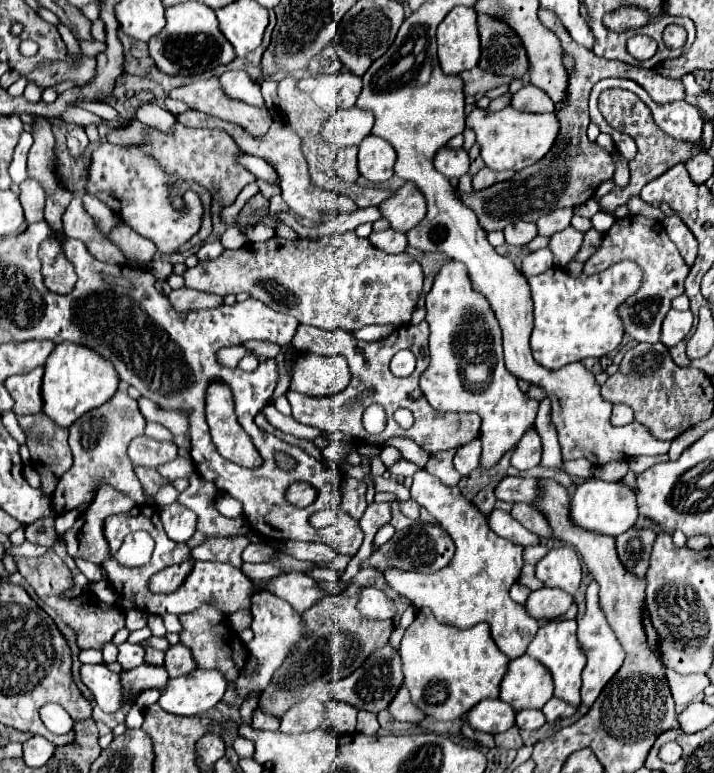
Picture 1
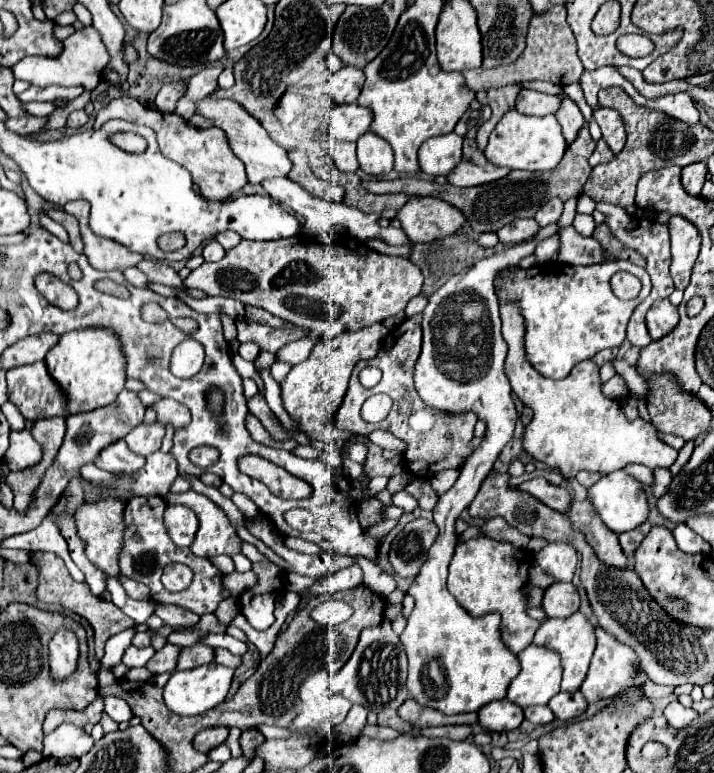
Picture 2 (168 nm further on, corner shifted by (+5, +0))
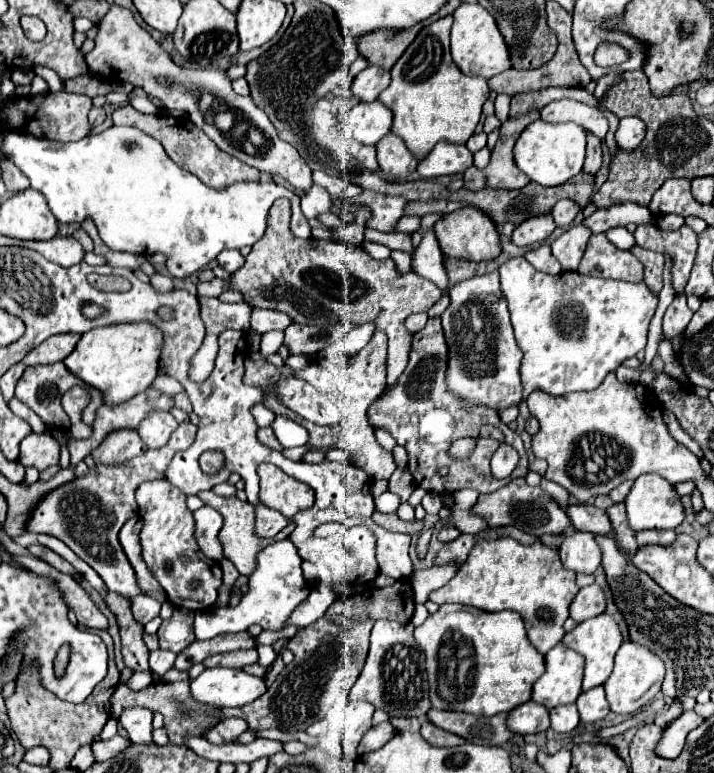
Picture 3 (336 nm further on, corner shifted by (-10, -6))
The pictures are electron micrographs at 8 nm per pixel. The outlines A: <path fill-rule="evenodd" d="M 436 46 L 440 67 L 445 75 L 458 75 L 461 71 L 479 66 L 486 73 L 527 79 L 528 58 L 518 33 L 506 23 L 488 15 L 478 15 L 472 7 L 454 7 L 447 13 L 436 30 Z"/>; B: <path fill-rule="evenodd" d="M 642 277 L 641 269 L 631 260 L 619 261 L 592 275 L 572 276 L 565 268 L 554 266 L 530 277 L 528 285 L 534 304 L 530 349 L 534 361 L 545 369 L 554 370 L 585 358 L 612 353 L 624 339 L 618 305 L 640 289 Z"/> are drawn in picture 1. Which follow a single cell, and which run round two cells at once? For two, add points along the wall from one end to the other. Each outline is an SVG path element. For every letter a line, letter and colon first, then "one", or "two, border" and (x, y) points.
A: two, border (478, 15), (476, 18), (479, 35), (478, 65)
B: one

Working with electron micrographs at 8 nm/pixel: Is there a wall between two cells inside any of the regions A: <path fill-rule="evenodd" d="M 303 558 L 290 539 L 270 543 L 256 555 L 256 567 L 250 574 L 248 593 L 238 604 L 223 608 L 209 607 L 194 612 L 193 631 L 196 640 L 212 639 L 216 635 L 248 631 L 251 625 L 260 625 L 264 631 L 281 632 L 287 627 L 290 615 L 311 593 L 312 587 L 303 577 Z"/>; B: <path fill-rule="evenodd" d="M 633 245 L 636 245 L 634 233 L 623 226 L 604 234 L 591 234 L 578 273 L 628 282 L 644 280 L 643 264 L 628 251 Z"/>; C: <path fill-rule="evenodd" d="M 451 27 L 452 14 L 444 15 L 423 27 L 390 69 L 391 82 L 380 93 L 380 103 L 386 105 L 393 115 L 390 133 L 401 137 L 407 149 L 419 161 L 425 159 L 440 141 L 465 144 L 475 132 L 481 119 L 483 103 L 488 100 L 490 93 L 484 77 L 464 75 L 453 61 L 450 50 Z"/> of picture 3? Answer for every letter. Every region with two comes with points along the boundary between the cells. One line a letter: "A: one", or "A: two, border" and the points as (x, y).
A: one
B: two, border (604, 233), (616, 246), (627, 250)
C: one

